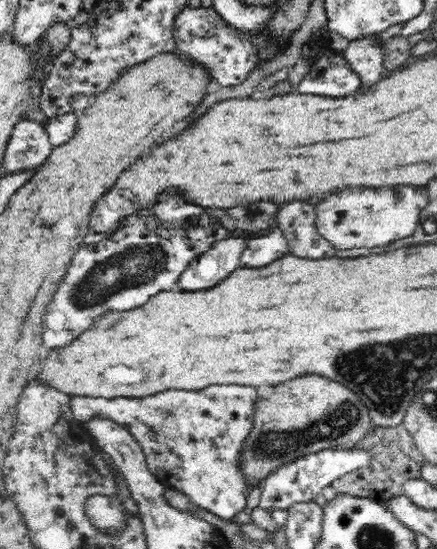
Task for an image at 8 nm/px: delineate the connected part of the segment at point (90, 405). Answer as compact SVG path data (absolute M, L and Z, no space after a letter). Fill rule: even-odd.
M211 384L201 390L163 390L149 396L117 396L91 398L89 395L71 395L69 408L78 421L95 413L103 413L123 425L139 443L149 470L162 484L184 492L199 508L213 513L223 521L230 521L247 506L252 483L245 473L245 444L255 428L255 412L259 410L259 392L253 386L239 384Z

